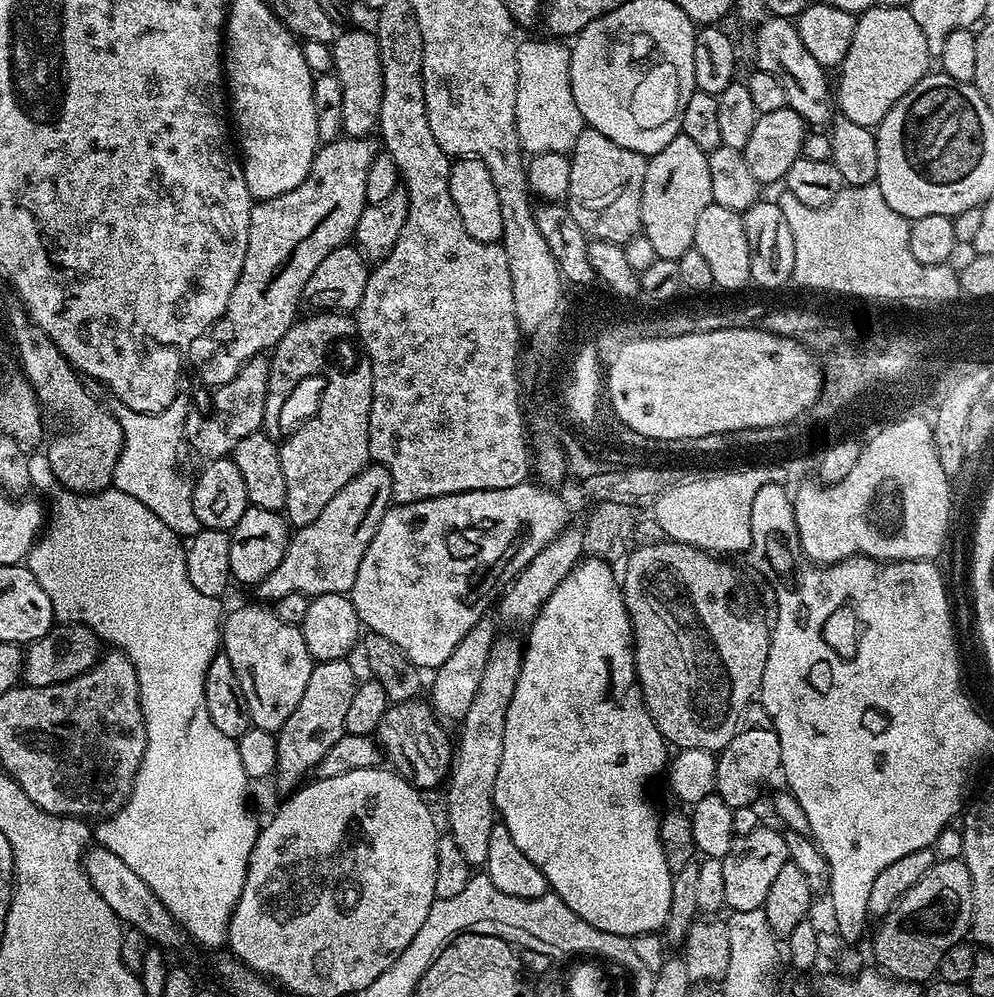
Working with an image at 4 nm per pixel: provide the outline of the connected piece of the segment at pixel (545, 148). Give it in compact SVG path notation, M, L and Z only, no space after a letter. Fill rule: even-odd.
M523 39L517 43L515 52L518 80L524 82L528 72L532 76L536 76L536 78L530 78L530 80L536 80L536 86L538 86L540 80L544 80L544 106L538 100L542 96L542 92L540 94L538 92L528 94L526 88L516 90L520 93L520 98L515 98L515 129L518 130L521 149L531 155L538 153L571 153L574 142L578 140L579 134L586 126L581 111L578 110L577 104L574 102L572 91L570 88L566 88L566 92L564 92L564 80L569 80L571 47L556 40L549 41L524 41ZM554 84L556 86L562 84L562 90L558 88L556 92L554 90L546 92L546 86L554 86ZM564 94L566 94L566 104L564 104Z

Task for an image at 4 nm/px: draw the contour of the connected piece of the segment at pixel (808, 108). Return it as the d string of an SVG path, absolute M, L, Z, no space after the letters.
M768 16L764 23L755 29L756 65L761 72L776 76L786 90L788 107L793 108L804 119L805 125L824 126L834 116L834 92L828 88L829 73L818 62L814 62L810 50L802 46L798 30L791 20Z

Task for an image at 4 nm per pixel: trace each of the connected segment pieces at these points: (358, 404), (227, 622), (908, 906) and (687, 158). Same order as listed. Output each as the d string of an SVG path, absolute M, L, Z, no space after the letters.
M365 355L349 372L340 372L328 380L316 413L289 438L280 444L282 475L286 477L286 502L282 509L293 529L306 526L326 510L326 502L368 467L368 427L374 378L370 358Z
M255 602L256 604L244 604L241 608L236 608L232 613L225 615L222 620L222 652L223 655L230 658L230 666L234 666L234 674L238 674L238 683L242 686L242 694L246 698L246 706L248 713L252 719L252 727L261 728L267 732L279 732L282 726L286 726L286 718L290 718L290 714L294 714L294 709L298 706L302 693L306 691L306 682L310 682L310 674L314 667L314 661L310 650L306 646L306 638L300 633L299 627L290 622L282 622L282 618L278 618L275 607L269 606L264 602Z
M963 859L937 860L877 923L880 925L872 936L872 956L895 980L931 981L937 975L942 954L969 935L972 910L972 879Z
M683 134L675 136L669 144L662 146L662 150L658 150L658 154L654 154L648 160L648 169L640 199L642 234L650 238L657 258L680 260L682 254L686 254L686 250L694 247L694 225L698 223L698 214L702 214L702 210L706 210L706 206L710 203L712 203L712 191L710 190L708 153L702 151L696 143L690 142L690 138L686 138Z

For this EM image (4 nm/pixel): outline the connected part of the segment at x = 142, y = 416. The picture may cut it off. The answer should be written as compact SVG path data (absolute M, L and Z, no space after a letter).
M179 392L168 408L152 414L138 413L117 400L111 403L108 409L117 416L123 430L123 448L115 462L113 487L149 507L180 537L196 536L202 525L193 510L193 483L190 478L180 478L176 464L180 448L184 444L186 418L192 411L187 396L184 392Z

